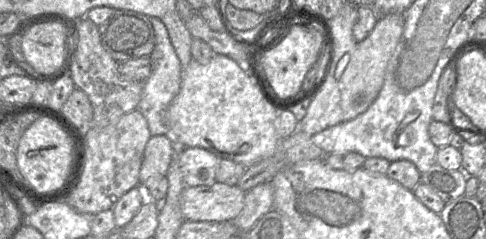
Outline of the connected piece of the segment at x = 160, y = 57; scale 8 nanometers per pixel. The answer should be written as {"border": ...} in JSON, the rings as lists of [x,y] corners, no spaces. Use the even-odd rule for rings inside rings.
{"border":[[[151,17],[150,21],[153,25],[156,41],[154,50],[149,56],[152,71],[150,76],[143,82],[142,96],[136,109],[146,118],[151,136],[167,135],[169,132],[167,109],[179,93],[182,66],[171,43],[165,24],[157,17]]]}

